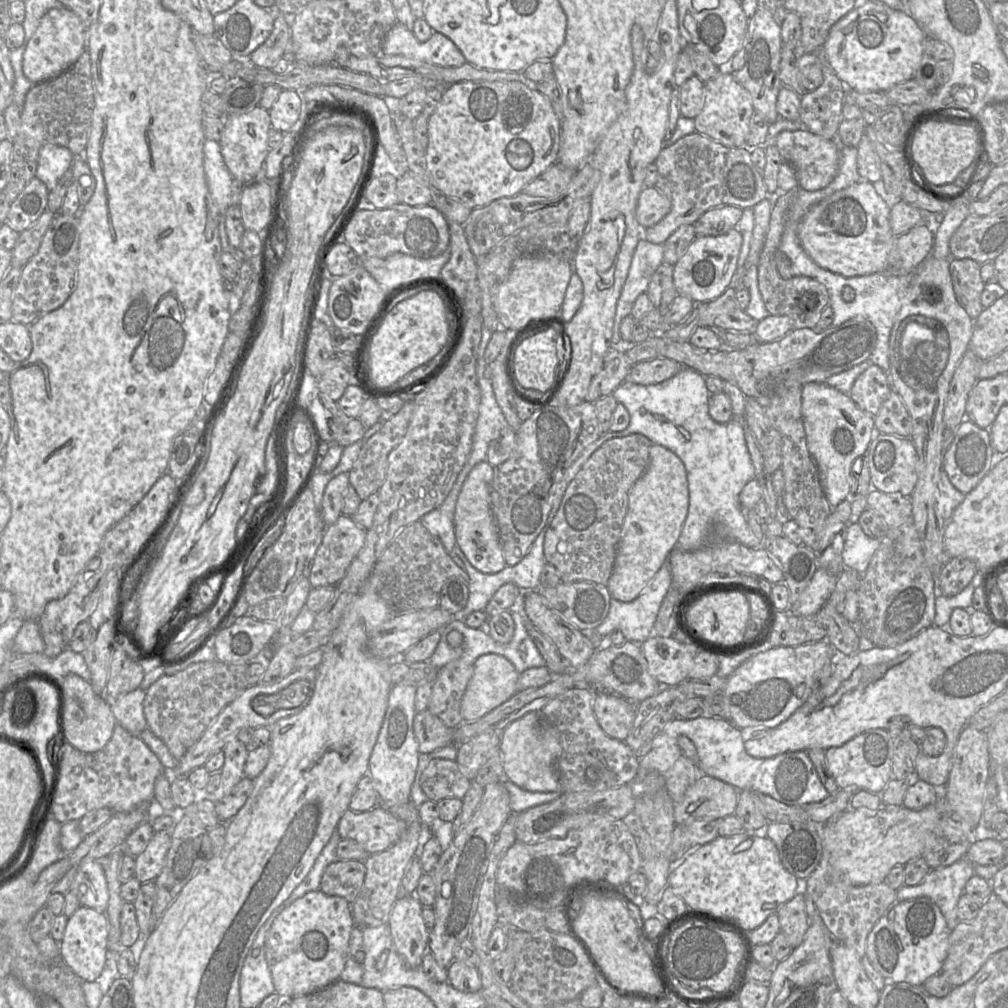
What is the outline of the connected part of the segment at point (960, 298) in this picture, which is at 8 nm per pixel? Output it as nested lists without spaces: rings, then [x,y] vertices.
[[[967,258],[951,259],[949,263],[956,299],[972,320],[976,320],[984,309],[981,294],[985,283],[980,275],[980,266],[978,262]]]

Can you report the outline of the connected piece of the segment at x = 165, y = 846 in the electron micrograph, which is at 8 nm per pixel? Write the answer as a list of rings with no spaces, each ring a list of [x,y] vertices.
[[[168,831],[155,832],[144,852],[135,857],[135,878],[141,883],[154,881],[161,873],[171,846]]]

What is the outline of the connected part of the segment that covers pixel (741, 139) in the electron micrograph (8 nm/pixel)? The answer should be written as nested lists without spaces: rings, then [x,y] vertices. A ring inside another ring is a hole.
[[[727,67],[705,82],[705,103],[701,113],[694,118],[695,131],[728,147],[746,146],[747,134],[755,109],[751,94],[733,77]]]

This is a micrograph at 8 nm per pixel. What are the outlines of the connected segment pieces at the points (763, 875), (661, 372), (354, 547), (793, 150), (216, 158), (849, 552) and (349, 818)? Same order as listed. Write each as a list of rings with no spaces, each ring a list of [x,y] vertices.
[[[739,834],[739,835],[734,835],[734,836],[727,836],[727,837],[722,837],[722,836],[718,836],[716,839],[714,839],[713,841],[704,844],[702,846],[699,846],[698,848],[694,849],[693,851],[687,853],[685,856],[681,857],[683,858],[683,862],[682,864],[676,868],[675,870],[671,871],[669,873],[669,877],[668,877],[668,886],[673,890],[673,892],[679,896],[681,899],[683,899],[683,901],[690,907],[693,908],[697,908],[699,910],[705,911],[705,912],[709,912],[717,917],[722,917],[722,918],[726,918],[730,921],[732,921],[736,926],[738,926],[740,929],[742,930],[753,930],[758,928],[760,925],[762,925],[764,923],[764,921],[772,914],[776,914],[777,910],[786,902],[790,901],[796,894],[797,892],[799,892],[799,880],[806,880],[806,879],[797,879],[794,875],[792,875],[790,872],[788,872],[784,866],[781,863],[780,860],[780,856],[778,853],[778,850],[775,846],[775,844],[772,842],[772,840],[770,840],[768,837],[758,837],[758,836],[748,836],[748,835],[744,835],[744,834]]]
[[[656,357],[634,364],[625,381],[640,385],[657,384],[671,378],[682,367],[685,366],[672,359]]]
[[[340,515],[333,525],[326,528],[322,542],[310,564],[308,580],[312,588],[336,586],[344,578],[350,564],[364,545],[366,530],[347,515]]]
[[[785,130],[775,139],[782,157],[790,163],[795,171],[800,188],[807,191],[816,191],[825,188],[836,176],[839,167],[839,150],[832,141],[816,135],[808,130]]]
[[[206,139],[203,154],[209,193],[218,208],[226,212],[229,207],[230,186],[233,177],[224,163],[219,143]]]
[[[858,522],[849,524],[842,552],[845,567],[864,573],[879,545],[880,540],[867,536]]]
[[[379,803],[368,811],[346,810],[337,831],[341,838],[357,841],[369,855],[394,845],[405,833],[406,823]]]

